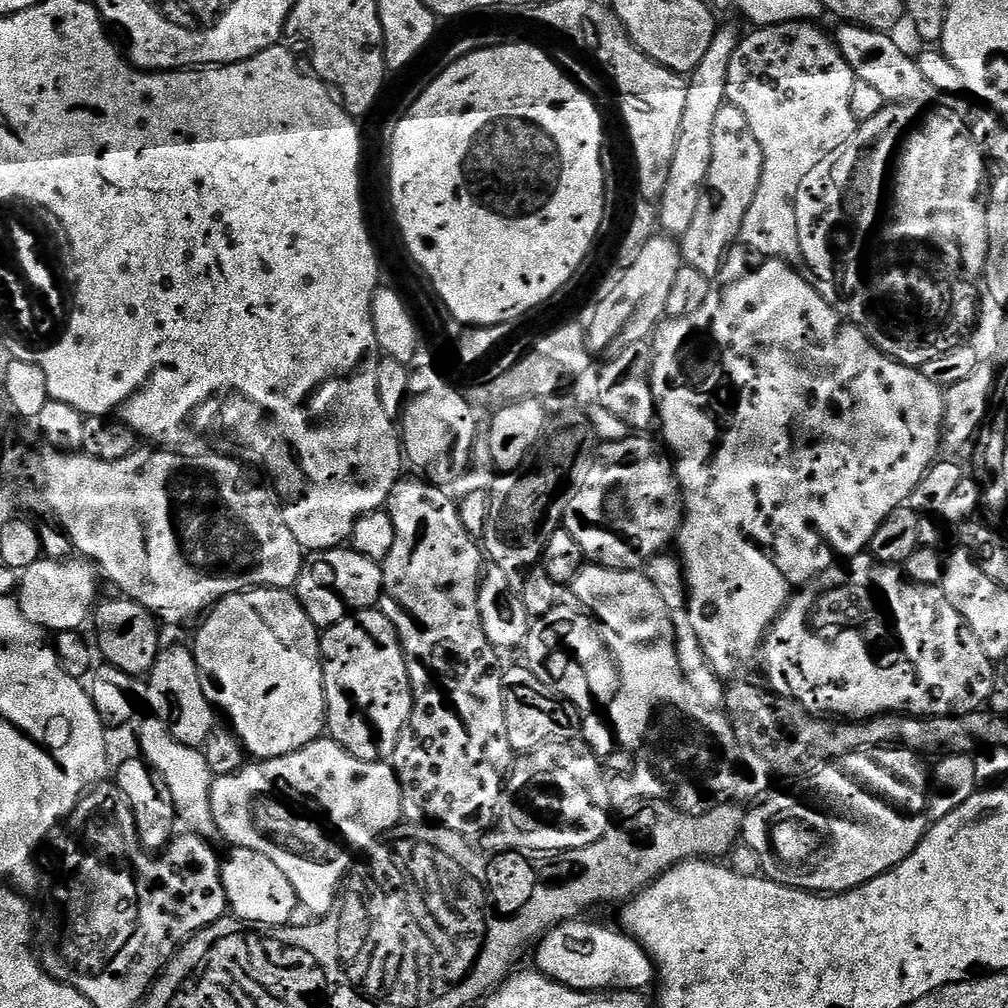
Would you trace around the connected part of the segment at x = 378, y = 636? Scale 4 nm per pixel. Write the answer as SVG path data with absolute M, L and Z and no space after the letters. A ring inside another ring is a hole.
M365 610L353 612L345 620L333 624L331 628L323 629L320 638L320 659L324 661L324 711L326 713L327 735L340 743L346 751L354 754L354 758L359 760L384 762L395 756L400 735L402 730L408 727L408 719L412 713L412 687L408 677L408 657L404 655L404 647L400 645L400 636L396 632L395 626L390 622L390 618L386 618L386 614L379 610Z

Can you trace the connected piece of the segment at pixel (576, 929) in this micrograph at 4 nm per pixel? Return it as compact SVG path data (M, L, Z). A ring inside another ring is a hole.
M576 917L575 920L567 920L557 924L548 933L545 933L537 943L535 969L543 976L558 982L578 992L599 992L609 989L641 991L647 989L656 980L655 968L648 968L646 959L649 954L636 940L622 933L600 924L592 924L588 918ZM576 944L587 944L586 949L576 947Z

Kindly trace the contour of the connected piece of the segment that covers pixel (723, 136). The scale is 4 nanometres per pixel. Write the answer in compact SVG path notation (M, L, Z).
M726 102L714 121L714 146L710 153L706 195L702 202L698 202L690 230L686 230L678 240L680 258L685 265L709 278L716 278L728 256L728 247L740 239L746 210L750 210L754 194L758 194L758 182L762 182L762 146L758 146L758 138L754 138L746 114L742 114L738 106Z

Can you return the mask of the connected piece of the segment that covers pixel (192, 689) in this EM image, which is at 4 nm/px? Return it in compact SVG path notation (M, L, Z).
M180 644L173 648L161 647L154 666L147 674L146 683L151 715L158 717L162 726L166 726L182 746L200 749L210 730L217 727L218 713L206 698L206 690L202 690L202 678L193 649L183 648Z

